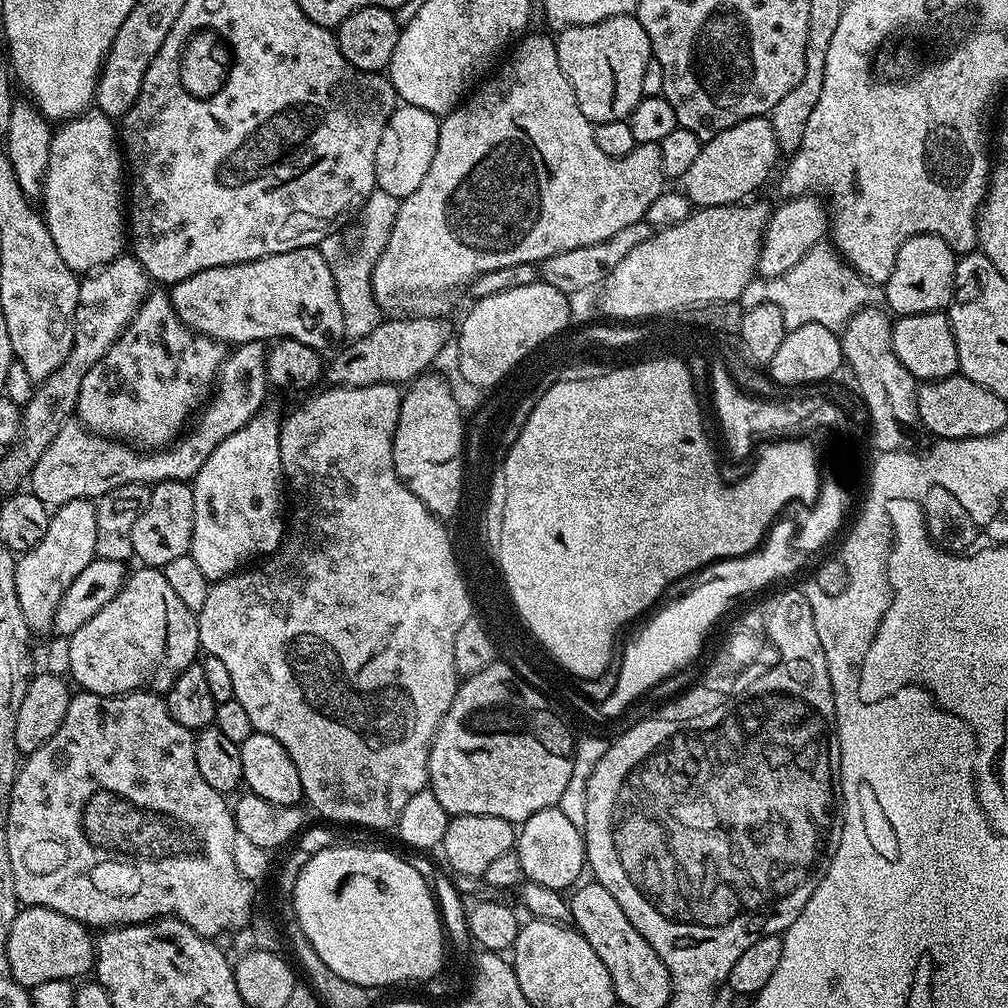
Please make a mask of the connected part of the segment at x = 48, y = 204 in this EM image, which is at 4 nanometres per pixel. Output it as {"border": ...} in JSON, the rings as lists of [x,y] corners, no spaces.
{"border":[[[89,110],[83,116],[73,116],[72,119],[63,121],[53,131],[50,142],[50,162],[44,179],[42,212],[47,223],[51,225],[58,254],[62,254],[66,266],[70,266],[73,272],[91,273],[102,264],[109,264],[125,251],[125,192],[126,172],[122,167],[122,148],[118,143],[118,128],[113,117],[102,114],[98,110]]]}

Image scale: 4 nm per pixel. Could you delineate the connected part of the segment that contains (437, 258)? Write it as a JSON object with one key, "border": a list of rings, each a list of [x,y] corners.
{"border":[[[525,35],[511,49],[512,57],[509,58],[508,64],[499,65],[500,73],[496,77],[493,75],[485,79],[459,108],[455,108],[439,121],[437,153],[434,154],[430,170],[427,171],[426,178],[423,179],[418,190],[400,200],[394,230],[390,230],[390,242],[386,242],[372,271],[372,293],[381,313],[392,318],[408,318],[412,315],[439,317],[440,296],[462,287],[468,279],[469,283],[473,278],[490,270],[498,270],[502,266],[539,265],[554,254],[562,254],[578,246],[594,246],[598,242],[606,242],[606,238],[614,238],[618,230],[623,230],[626,226],[634,226],[634,222],[643,220],[646,210],[650,210],[650,202],[654,202],[654,198],[658,198],[658,194],[665,191],[666,177],[663,172],[660,145],[637,144],[634,150],[630,150],[630,154],[622,158],[610,158],[610,154],[602,154],[602,150],[598,150],[598,146],[594,143],[594,126],[586,118],[586,114],[582,114],[578,102],[572,99],[572,88],[567,83],[566,74],[562,74],[562,66],[558,66],[555,39],[551,35],[549,37],[532,35]]]}

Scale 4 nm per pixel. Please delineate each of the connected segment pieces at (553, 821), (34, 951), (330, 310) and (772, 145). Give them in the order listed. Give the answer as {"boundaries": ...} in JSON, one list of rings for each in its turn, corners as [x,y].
{"boundaries":[[[[558,806],[538,810],[538,814],[519,825],[514,851],[518,854],[518,862],[522,862],[525,881],[533,880],[538,886],[546,886],[558,893],[563,893],[564,888],[571,889],[586,872],[588,855],[584,849],[584,833],[562,814]]],[[[24,906],[17,911],[14,922],[10,926],[8,961],[10,962],[10,974],[23,988],[29,990],[42,982],[54,982],[55,980],[75,981],[76,976],[84,976],[87,972],[89,975],[93,971],[96,963],[94,936],[87,924],[80,924],[66,914],[58,914],[49,908]]],[[[316,246],[251,260],[249,264],[202,270],[171,285],[170,295],[174,310],[186,327],[225,346],[283,338],[325,350],[345,339],[334,274]]],[[[768,116],[746,118],[730,126],[730,130],[722,130],[722,134],[701,143],[698,158],[682,177],[683,194],[696,208],[747,201],[751,192],[758,191],[767,182],[776,164],[776,156],[780,155],[771,119]]]]}

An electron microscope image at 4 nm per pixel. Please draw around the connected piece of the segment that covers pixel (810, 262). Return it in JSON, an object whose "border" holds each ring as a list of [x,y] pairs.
{"border":[[[831,243],[814,245],[784,276],[757,278],[742,290],[739,298],[742,309],[770,302],[782,310],[782,322],[791,330],[798,326],[817,324],[833,330],[843,329],[848,319],[863,308],[883,305],[886,292],[881,285],[871,284],[849,266],[848,261],[836,251]]]}

